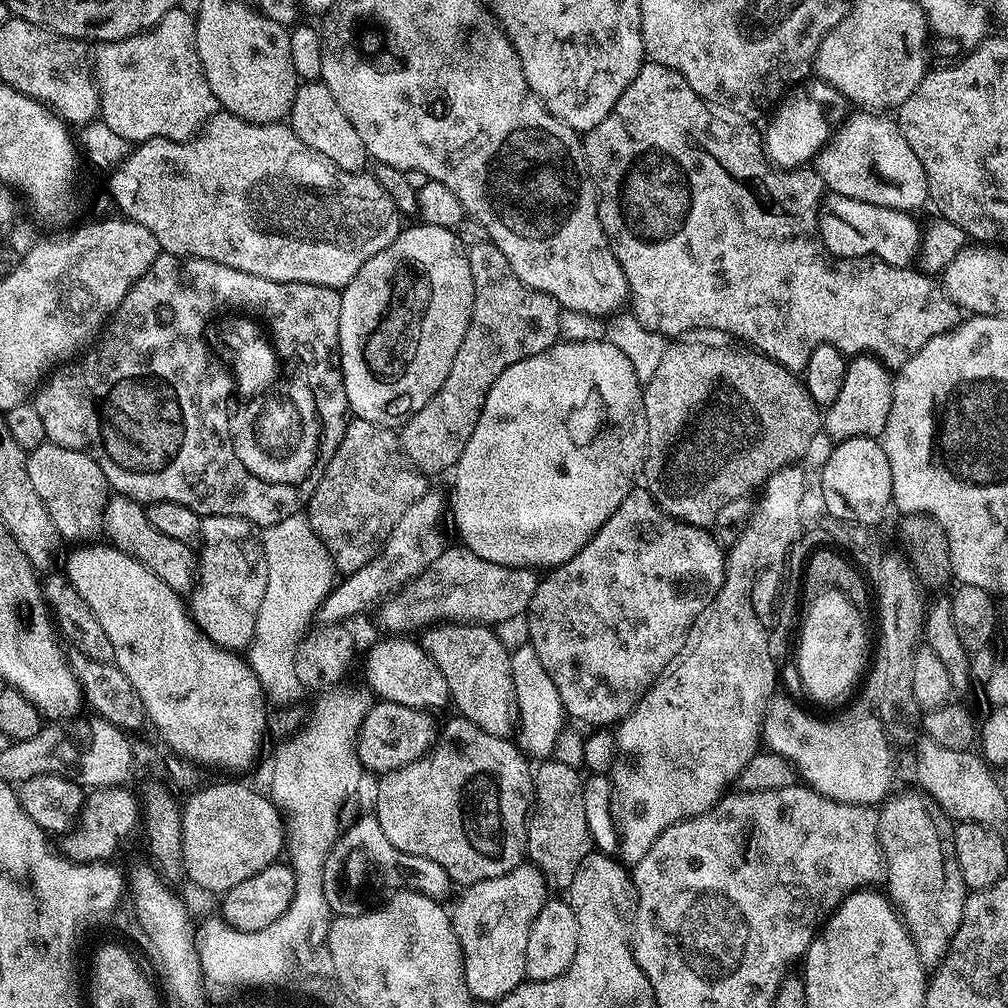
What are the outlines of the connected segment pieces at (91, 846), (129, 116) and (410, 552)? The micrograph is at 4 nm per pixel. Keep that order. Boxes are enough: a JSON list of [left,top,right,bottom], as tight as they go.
[[63,786,141,864],[90,8,218,142],[318,490,450,624]]

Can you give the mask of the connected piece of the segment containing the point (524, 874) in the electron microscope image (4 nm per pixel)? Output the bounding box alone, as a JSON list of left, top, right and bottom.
[451,862,550,1001]

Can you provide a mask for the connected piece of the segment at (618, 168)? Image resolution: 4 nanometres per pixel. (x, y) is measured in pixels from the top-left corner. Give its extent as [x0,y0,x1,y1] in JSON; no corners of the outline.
[583,62,962,373]

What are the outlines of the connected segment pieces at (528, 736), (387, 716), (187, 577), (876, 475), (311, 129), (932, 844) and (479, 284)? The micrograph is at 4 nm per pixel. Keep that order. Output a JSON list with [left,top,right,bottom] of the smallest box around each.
[[510,644,566,758],[357,700,438,774],[104,494,198,594],[820,436,892,526],[290,82,370,172],[878,790,970,966],[398,240,562,478]]

